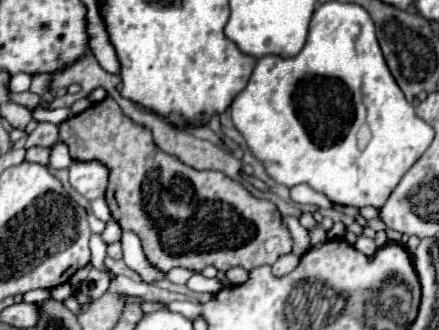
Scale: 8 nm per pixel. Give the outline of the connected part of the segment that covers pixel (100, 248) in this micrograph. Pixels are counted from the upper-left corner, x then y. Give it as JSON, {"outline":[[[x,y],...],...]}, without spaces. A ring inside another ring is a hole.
{"outline":[[[92,233],[90,237],[90,251],[92,251],[92,265],[96,269],[102,269],[102,271],[108,271],[104,267],[104,257],[106,257],[106,243],[102,241],[102,237],[98,233]]]}

